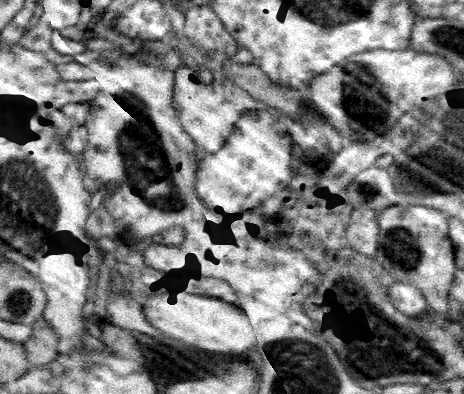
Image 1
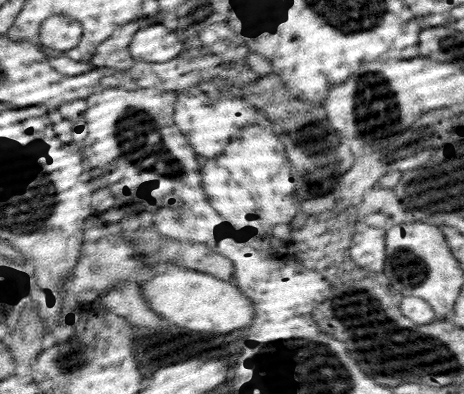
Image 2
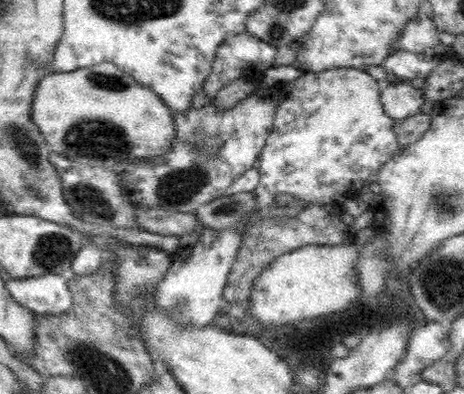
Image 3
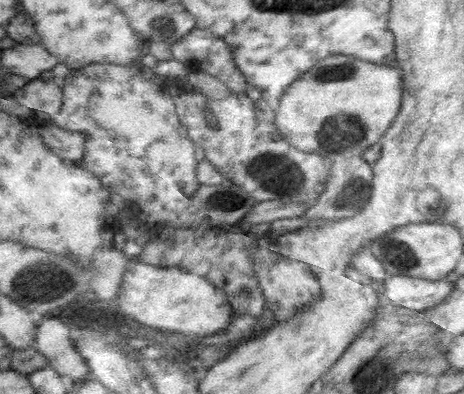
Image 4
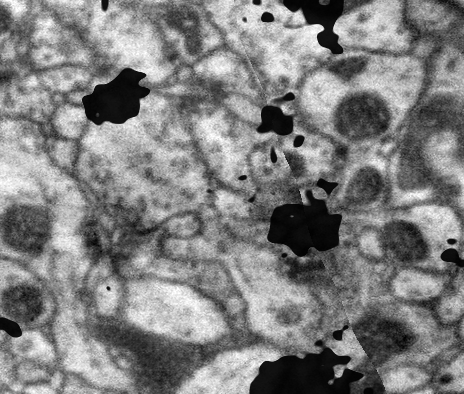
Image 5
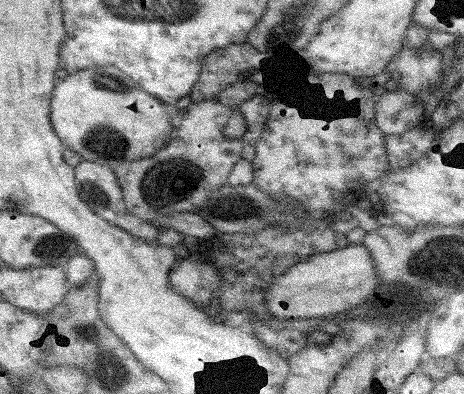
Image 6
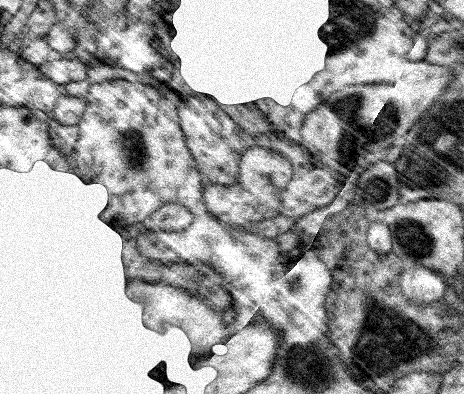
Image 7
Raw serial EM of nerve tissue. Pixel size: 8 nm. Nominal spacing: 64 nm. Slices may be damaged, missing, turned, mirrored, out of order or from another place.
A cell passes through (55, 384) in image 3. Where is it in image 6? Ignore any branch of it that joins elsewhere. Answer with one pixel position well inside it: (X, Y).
(68, 383)

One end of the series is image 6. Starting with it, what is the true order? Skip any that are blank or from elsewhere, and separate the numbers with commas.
6, 4, 3, 5, 7, 1, 2

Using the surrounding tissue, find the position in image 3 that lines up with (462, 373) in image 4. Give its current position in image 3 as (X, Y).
(26, 371)

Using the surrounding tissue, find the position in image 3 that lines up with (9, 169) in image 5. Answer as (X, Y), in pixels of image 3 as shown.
(462, 144)

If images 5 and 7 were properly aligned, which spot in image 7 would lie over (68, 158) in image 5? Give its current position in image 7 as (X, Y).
(67, 145)

